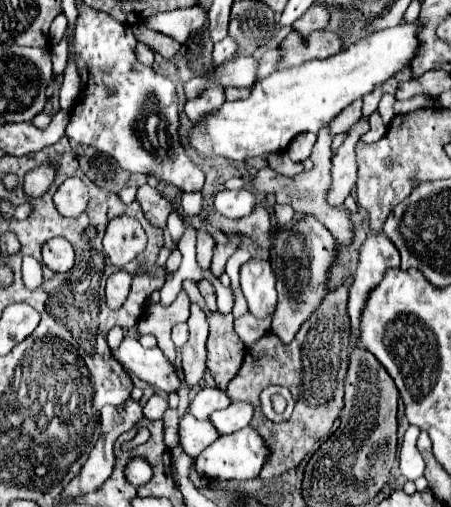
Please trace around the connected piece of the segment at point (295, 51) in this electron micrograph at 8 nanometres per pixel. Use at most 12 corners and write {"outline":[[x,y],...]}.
{"outline":[[292,30],[282,42],[280,70],[342,50],[336,32]]}

